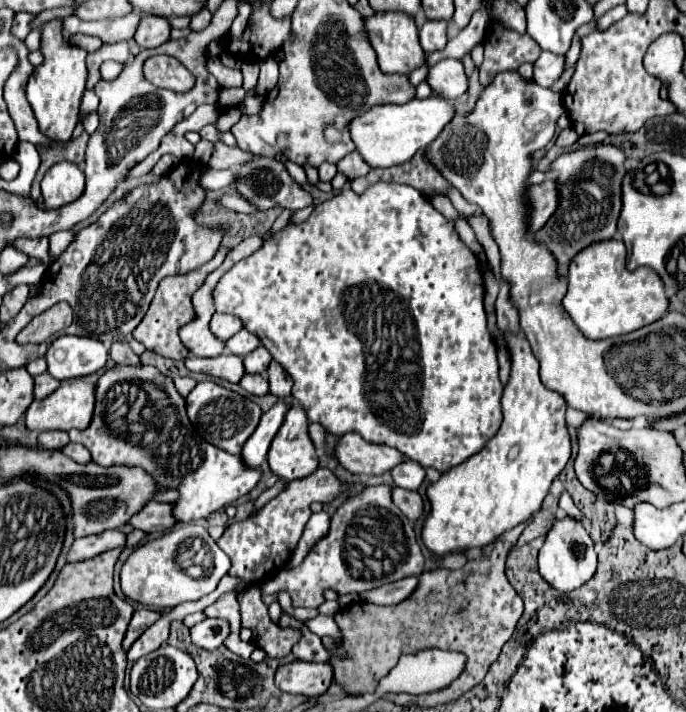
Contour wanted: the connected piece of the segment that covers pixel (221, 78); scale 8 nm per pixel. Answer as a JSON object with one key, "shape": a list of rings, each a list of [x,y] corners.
{"shape":[[[217,57],[207,59],[207,71],[221,83],[221,87],[241,87],[243,83],[241,69],[227,69]]]}

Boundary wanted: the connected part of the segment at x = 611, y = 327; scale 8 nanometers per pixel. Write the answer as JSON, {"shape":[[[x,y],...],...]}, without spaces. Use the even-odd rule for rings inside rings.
{"shape":[[[621,239],[601,241],[583,249],[569,265],[565,311],[587,339],[607,339],[637,331],[667,313],[669,299],[663,281],[649,267],[627,271],[627,249]]]}

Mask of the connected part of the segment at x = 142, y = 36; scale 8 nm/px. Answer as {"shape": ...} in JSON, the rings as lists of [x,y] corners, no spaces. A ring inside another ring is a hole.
{"shape":[[[143,15],[139,21],[139,27],[135,31],[135,41],[141,49],[159,47],[161,43],[165,43],[169,39],[169,31],[171,31],[171,25],[167,19]]]}

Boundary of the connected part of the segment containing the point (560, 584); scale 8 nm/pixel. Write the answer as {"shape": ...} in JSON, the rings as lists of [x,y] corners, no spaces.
{"shape":[[[569,517],[557,519],[551,531],[547,533],[547,541],[539,551],[539,573],[541,577],[557,591],[569,593],[585,585],[597,569],[597,553],[593,549],[593,541],[585,527]]]}

